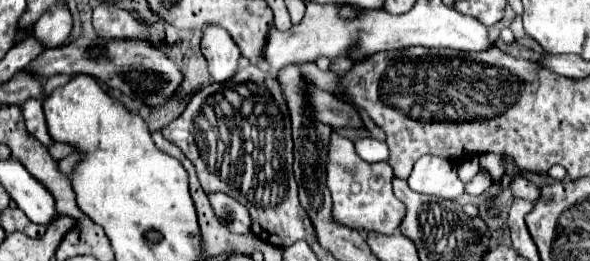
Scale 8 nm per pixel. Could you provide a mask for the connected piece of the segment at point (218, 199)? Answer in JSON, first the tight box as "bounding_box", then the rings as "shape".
{"bounding_box":[209,193,251,233],"shape":[[[213,193],[209,195],[209,201],[215,209],[215,215],[219,221],[231,231],[231,233],[249,233],[251,231],[251,217],[247,207],[233,199],[227,193]]]}

